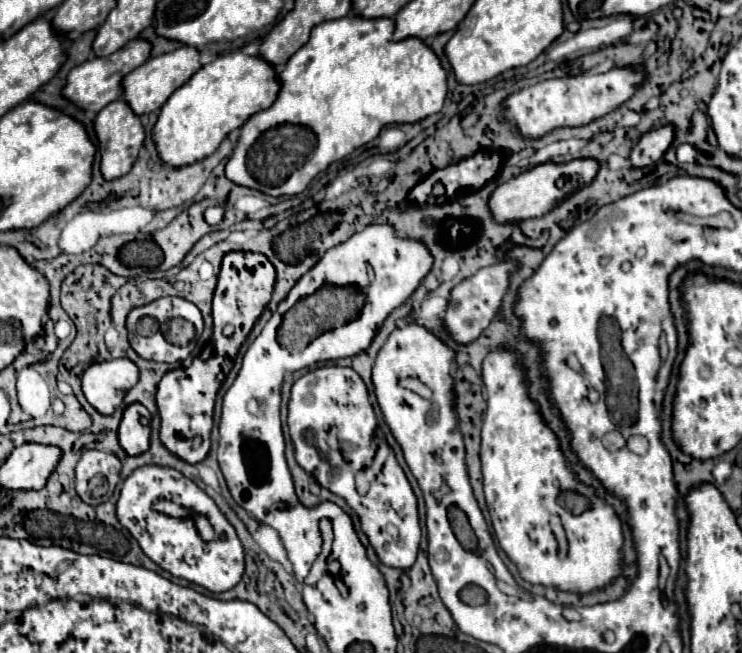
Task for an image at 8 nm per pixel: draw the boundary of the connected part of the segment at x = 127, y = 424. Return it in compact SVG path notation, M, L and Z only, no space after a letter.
M135 402L125 408L123 418L119 422L117 438L129 456L139 456L149 448L149 434L151 434L149 418L151 414L143 404Z

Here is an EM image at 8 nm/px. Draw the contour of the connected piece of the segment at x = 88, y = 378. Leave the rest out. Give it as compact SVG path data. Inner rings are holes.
M129 358L91 364L83 376L83 394L91 406L109 416L121 404L129 388L139 380L139 368Z

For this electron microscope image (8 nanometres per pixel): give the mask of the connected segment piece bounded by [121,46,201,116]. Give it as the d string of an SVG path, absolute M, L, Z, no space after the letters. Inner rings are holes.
M181 46L175 52L161 54L157 58L149 58L145 64L135 68L133 72L129 72L121 80L121 98L129 104L133 114L137 114L137 116L149 114L149 112L161 108L161 104L165 104L165 100L181 84L185 84L185 80L189 80L189 76L193 76L193 72L197 72L197 68L201 68L199 52L195 48L189 48L189 46Z

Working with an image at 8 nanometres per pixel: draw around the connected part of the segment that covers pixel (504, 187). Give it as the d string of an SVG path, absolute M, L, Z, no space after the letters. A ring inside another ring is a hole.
M575 158L563 164L553 164L553 162L537 164L513 176L509 182L497 186L497 190L489 198L489 208L497 222L519 222L527 218L541 218L553 206L561 204L567 196L577 192L583 182L591 184L597 172L599 172L599 162L593 158Z

